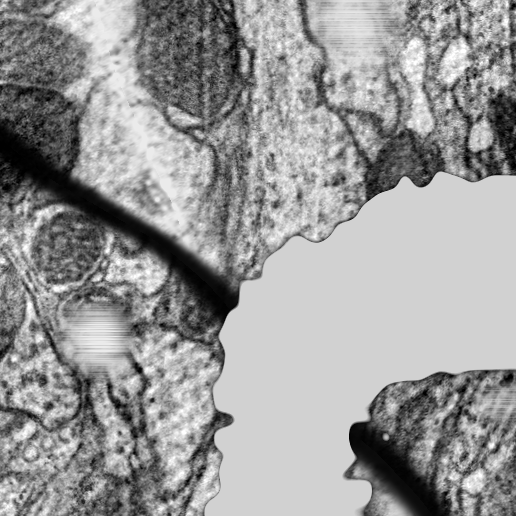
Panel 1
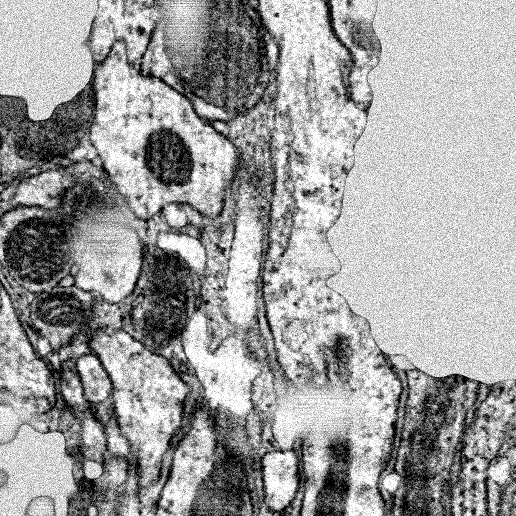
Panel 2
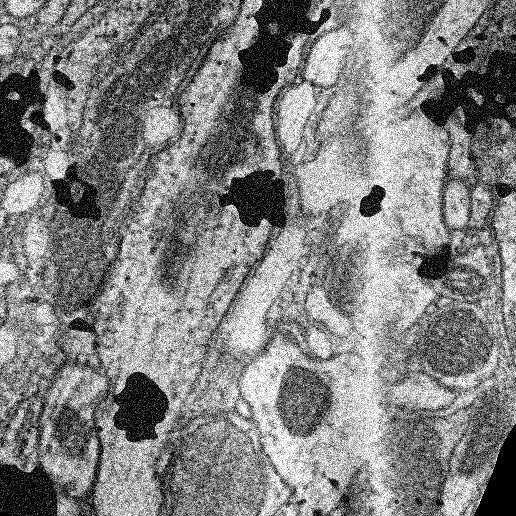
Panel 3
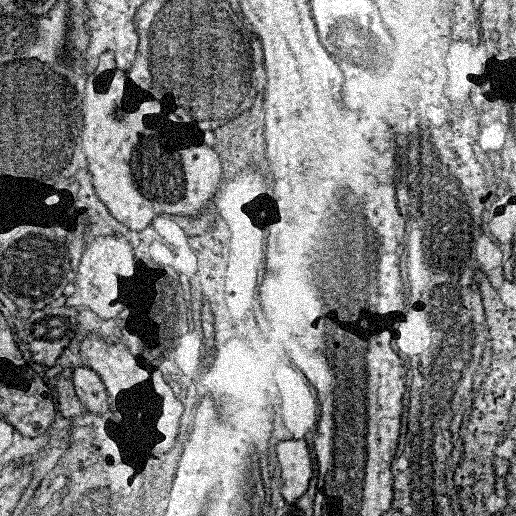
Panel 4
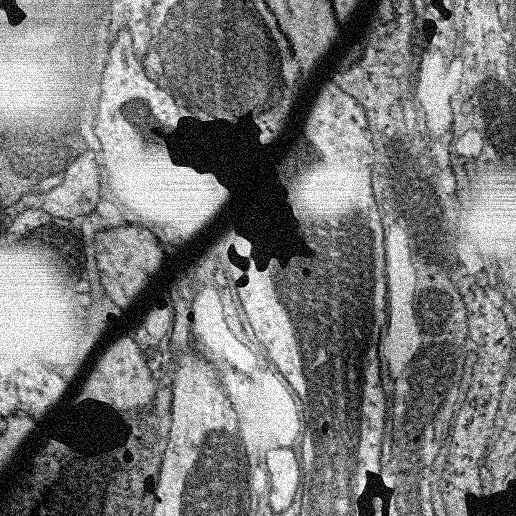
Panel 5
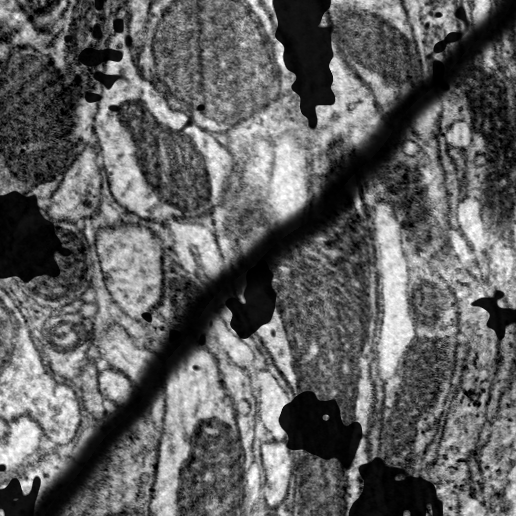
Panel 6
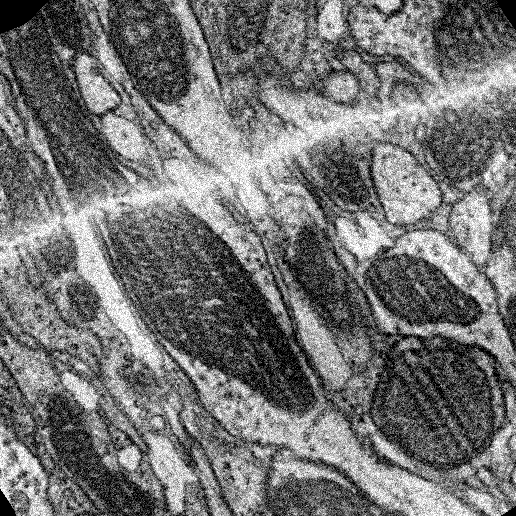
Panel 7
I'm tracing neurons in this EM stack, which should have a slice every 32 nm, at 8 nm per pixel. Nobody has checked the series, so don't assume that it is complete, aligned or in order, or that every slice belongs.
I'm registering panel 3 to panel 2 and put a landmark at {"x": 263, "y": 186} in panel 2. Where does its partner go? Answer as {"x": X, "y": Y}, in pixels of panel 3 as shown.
{"x": 226, "y": 335}

